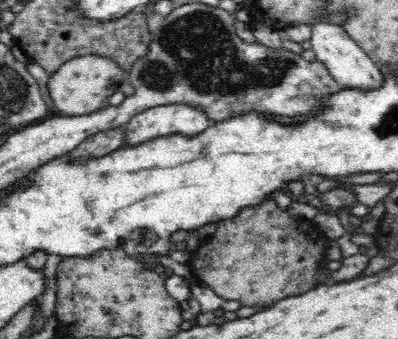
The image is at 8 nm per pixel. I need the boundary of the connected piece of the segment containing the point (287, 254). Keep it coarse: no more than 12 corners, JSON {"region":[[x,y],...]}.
{"region":[[276,201],[218,221],[188,261],[222,299],[319,285],[328,239]]}

